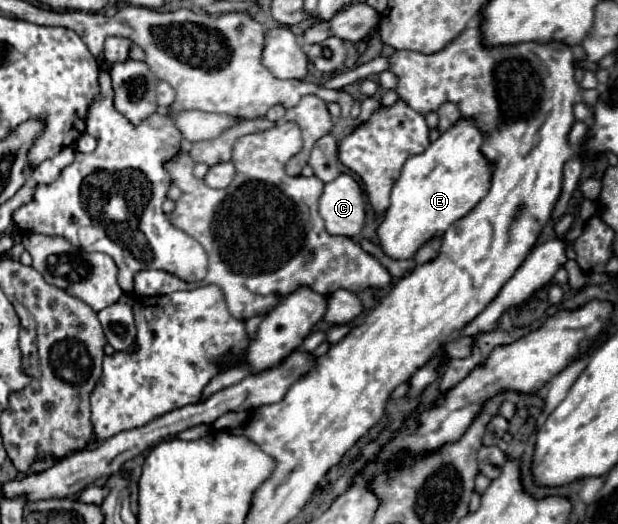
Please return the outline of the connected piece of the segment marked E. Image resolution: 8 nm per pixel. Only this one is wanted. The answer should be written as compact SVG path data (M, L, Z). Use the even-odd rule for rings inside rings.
M459 119L453 127L449 127L437 141L433 141L421 155L413 155L407 159L403 165L401 177L395 181L393 191L391 191L391 207L387 209L377 233L379 233L379 243L383 251L391 259L411 259L413 253L431 237L441 237L449 225L453 225L457 219L467 215L481 197L489 191L489 173L493 173L493 165L481 157L481 129L473 125L469 119Z

